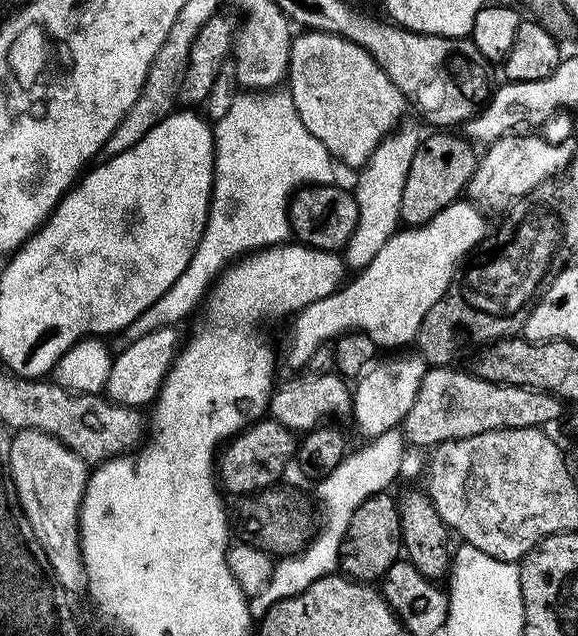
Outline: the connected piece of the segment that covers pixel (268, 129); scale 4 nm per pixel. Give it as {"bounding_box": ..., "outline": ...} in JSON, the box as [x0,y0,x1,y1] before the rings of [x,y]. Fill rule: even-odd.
{"bounding_box":[144,88,336,328],"outline":[[[275,88],[268,89],[265,92],[239,93],[237,97],[233,99],[231,107],[228,108],[228,112],[225,113],[224,118],[215,121],[212,129],[214,132],[214,191],[210,193],[210,211],[208,212],[208,220],[204,228],[204,236],[200,236],[200,244],[196,248],[196,252],[192,256],[188,268],[184,268],[184,272],[180,272],[176,284],[172,284],[172,288],[168,288],[168,292],[164,292],[164,296],[160,296],[160,300],[156,300],[146,309],[144,322],[147,322],[145,325],[150,328],[174,326],[178,324],[181,318],[188,317],[197,306],[199,309],[199,307],[203,305],[208,291],[215,285],[216,279],[221,275],[222,271],[235,260],[241,259],[245,255],[253,254],[256,250],[264,250],[267,246],[283,245],[292,234],[290,228],[289,204],[295,191],[307,186],[324,186],[335,181],[334,169],[336,169],[336,163],[334,159],[331,158],[328,148],[324,148],[324,144],[320,144],[320,140],[316,140],[316,136],[312,136],[312,132],[308,132],[308,128],[304,128],[304,124],[300,120],[300,116],[294,107],[294,101],[291,100],[289,93],[287,93],[285,89]]]}

